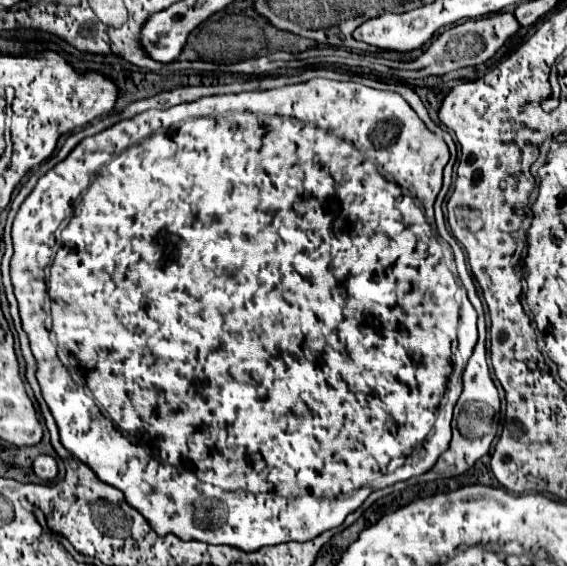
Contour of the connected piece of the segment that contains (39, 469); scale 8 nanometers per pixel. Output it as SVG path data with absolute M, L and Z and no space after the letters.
M39 455L35 461L33 461L33 473L39 477L39 479L45 479L45 481L51 481L55 479L57 475L57 461L49 455Z

